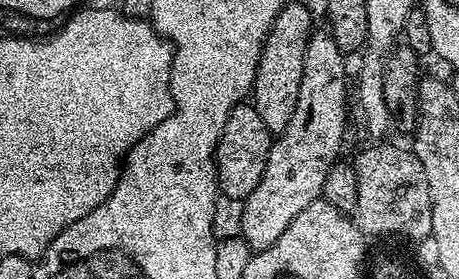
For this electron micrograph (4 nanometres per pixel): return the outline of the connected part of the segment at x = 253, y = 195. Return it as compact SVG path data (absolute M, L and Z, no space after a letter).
M316 29L305 52L301 93L297 96L297 108L293 108L293 120L289 120L282 134L272 141L265 172L257 188L253 188L253 192L249 192L249 196L242 199L240 235L248 246L268 246L273 240L277 240L277 236L281 236L281 232L285 232L285 228L289 228L289 224L293 224L297 215L309 208L309 204L323 197L325 178L340 157L339 149L343 146L343 109L346 106L348 109L349 106L349 78L347 82L347 66L343 62L346 62L345 56L337 48L333 36L326 29Z

